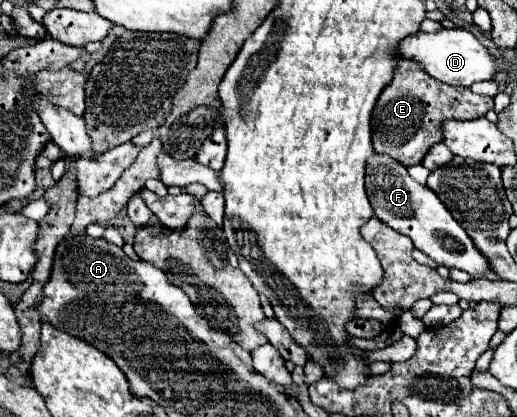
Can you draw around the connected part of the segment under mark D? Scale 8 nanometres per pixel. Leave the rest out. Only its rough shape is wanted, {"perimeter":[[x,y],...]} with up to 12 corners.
{"perimeter":[[467,30],[415,34],[399,56],[469,88],[493,80],[499,60]]}

